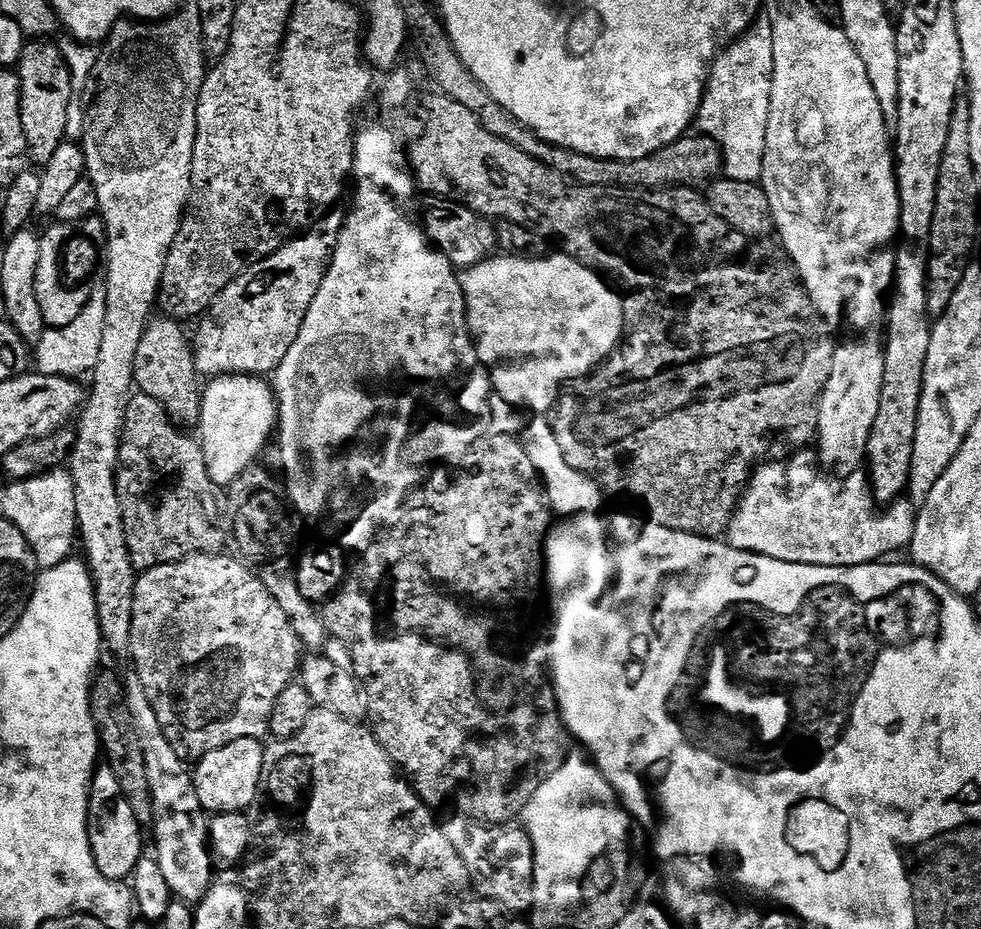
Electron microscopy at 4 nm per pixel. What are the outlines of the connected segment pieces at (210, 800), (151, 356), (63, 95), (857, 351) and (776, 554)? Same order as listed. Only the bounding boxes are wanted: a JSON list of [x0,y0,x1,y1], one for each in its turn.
[[194,736,265,814],[132,319,202,426],[18,38,74,166],[814,340,884,465],[727,460,914,568]]

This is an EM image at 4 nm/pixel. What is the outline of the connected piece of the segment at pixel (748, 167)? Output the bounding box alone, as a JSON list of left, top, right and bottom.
[695,30,771,183]

